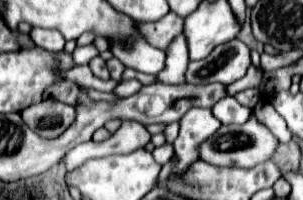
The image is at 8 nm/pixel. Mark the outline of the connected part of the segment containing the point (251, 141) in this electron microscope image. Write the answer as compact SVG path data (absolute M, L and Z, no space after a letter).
M251 118L249 122L237 126L237 124L229 124L229 126L221 126L207 142L201 144L201 158L209 160L211 164L217 166L237 166L237 168L255 168L257 164L269 162L273 158L273 154L277 152L279 140L273 136L273 132L263 126L261 122L257 122L255 118Z

